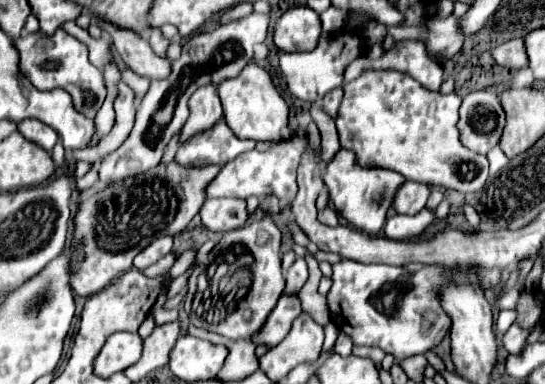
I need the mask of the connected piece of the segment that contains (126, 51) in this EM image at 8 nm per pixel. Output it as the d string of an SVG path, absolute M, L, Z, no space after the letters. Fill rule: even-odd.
M101 23L113 37L113 47L125 61L125 65L141 77L149 81L167 79L171 75L171 61L167 57L159 57L153 53L149 43L137 33L129 33L129 29L117 29L115 25Z

